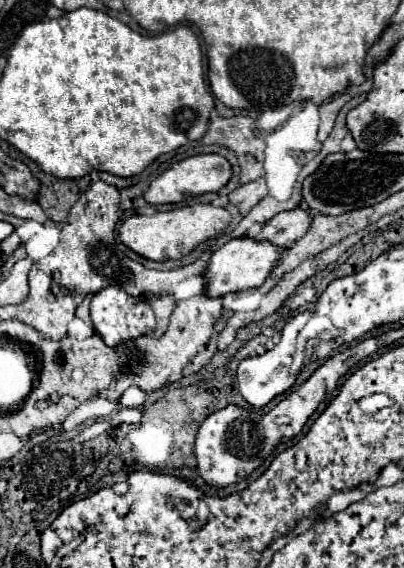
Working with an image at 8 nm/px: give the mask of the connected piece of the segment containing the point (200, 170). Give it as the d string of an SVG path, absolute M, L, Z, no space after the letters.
M199 154L199 156L191 156L185 158L181 162L177 162L175 166L167 168L163 174L159 174L149 188L145 190L143 198L149 204L177 204L189 196L199 196L205 192L217 192L221 190L231 178L231 164L219 156L219 154Z

